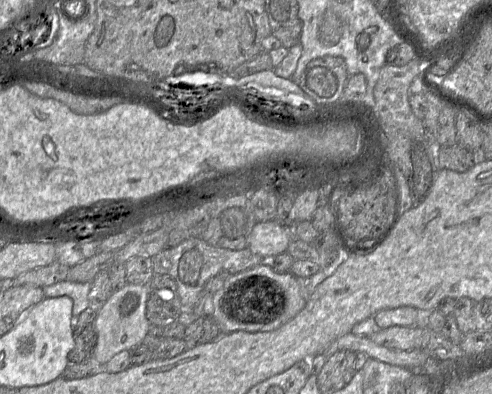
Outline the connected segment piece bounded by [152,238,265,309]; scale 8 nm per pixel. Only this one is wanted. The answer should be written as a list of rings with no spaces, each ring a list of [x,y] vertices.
[[[189,238],[175,247],[167,247],[154,257],[152,265],[154,274],[172,277],[177,284],[177,293],[183,309],[193,309],[205,285],[221,273],[238,273],[265,262],[260,255],[249,248],[232,250],[213,246],[201,238]]]

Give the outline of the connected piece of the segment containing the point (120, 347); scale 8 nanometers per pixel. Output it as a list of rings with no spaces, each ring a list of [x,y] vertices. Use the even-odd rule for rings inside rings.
[[[127,283],[122,289],[113,292],[99,310],[93,323],[97,334],[94,357],[100,364],[105,365],[119,352],[130,350],[142,343],[150,329],[150,322],[146,318],[149,293],[148,285]]]

